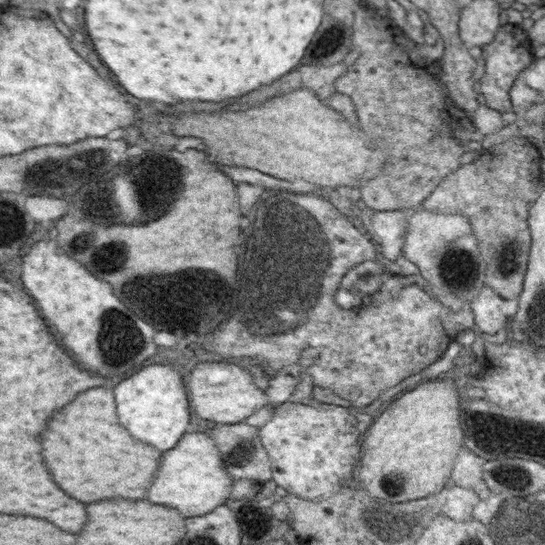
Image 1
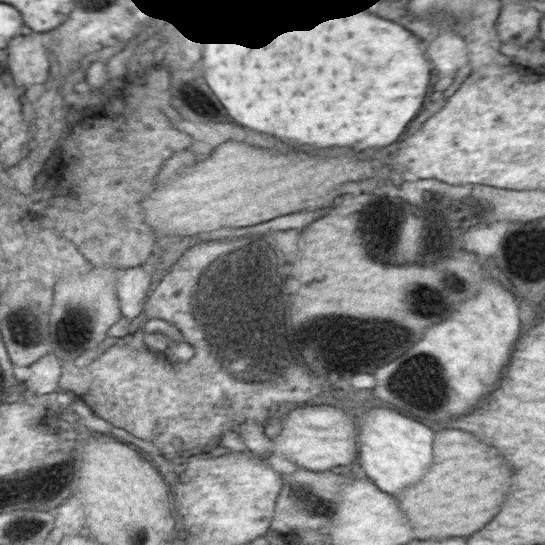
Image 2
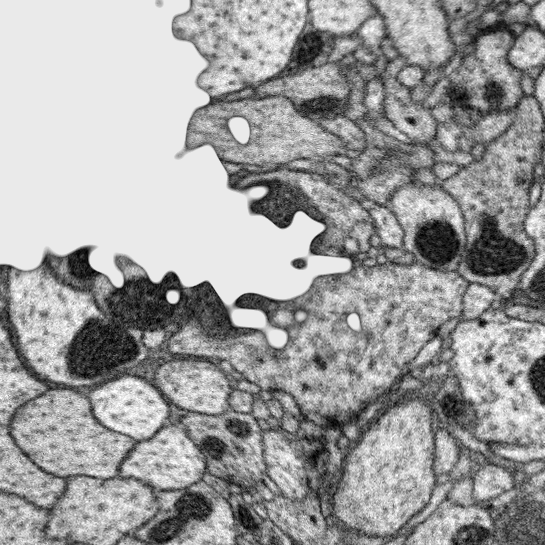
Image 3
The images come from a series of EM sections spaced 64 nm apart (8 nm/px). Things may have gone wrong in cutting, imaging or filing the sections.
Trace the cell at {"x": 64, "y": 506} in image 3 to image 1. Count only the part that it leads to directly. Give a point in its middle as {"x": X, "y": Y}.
{"x": 125, "y": 533}

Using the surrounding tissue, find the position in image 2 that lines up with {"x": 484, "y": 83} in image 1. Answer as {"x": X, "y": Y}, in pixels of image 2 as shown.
{"x": 22, "y": 131}

